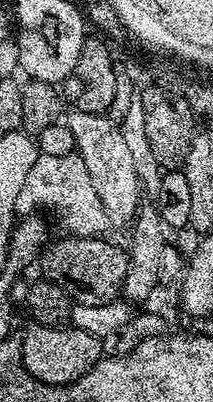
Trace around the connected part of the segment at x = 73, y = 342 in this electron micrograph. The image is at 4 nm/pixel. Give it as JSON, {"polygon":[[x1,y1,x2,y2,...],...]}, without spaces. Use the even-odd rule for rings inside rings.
{"polygon":[[32,323,31,325,28,325,28,327,29,328,19,342,20,363,22,369,42,385,66,386,65,384,71,381,71,383,74,383,75,381,78,381,87,370,91,369,103,356,104,350,102,345,104,345,104,343,102,342,102,339,89,334,89,332,85,332,72,326,47,326,39,323]]}

